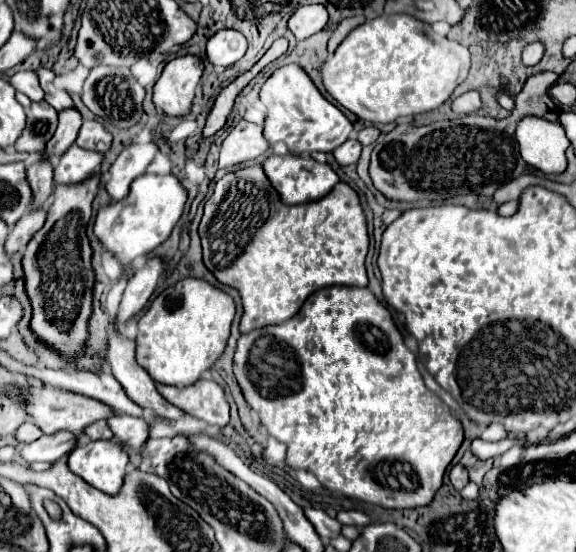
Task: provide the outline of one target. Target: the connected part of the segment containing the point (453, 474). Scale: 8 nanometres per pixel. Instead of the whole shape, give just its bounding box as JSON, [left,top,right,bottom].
[450,464,468,490]

